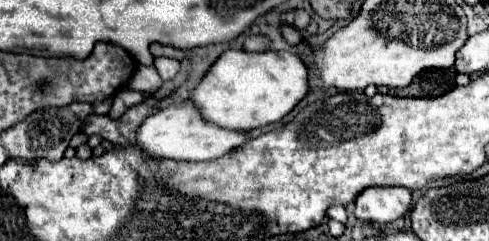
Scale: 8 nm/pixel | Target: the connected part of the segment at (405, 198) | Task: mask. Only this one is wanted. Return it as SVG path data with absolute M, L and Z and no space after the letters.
M371 186L355 198L355 216L363 222L393 222L411 206L411 192L403 186Z

